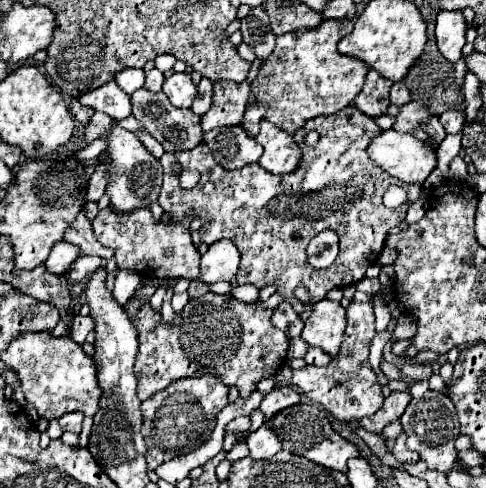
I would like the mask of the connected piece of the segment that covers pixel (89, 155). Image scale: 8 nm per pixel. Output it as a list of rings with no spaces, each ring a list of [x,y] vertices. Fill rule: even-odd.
[[[100,137],[95,139],[84,149],[74,154],[74,158],[79,161],[96,159],[106,149],[106,138]]]

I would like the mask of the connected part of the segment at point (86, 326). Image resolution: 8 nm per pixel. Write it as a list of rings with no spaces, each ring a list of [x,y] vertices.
[[[76,315],[74,321],[72,321],[72,329],[70,329],[70,339],[76,341],[78,345],[84,343],[86,335],[92,331],[94,323],[92,323],[92,317],[82,317],[82,315]]]

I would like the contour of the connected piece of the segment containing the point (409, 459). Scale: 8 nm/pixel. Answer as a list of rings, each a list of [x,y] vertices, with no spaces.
[[[404,433],[394,441],[394,447],[392,447],[392,455],[400,461],[400,463],[404,463],[404,465],[414,465],[414,463],[418,463],[418,455],[416,453],[412,453],[412,451],[408,451],[406,449],[406,445],[404,445]]]

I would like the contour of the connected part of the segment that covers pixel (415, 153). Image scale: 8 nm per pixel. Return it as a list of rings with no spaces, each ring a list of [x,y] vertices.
[[[380,131],[368,145],[368,157],[392,177],[406,183],[424,183],[436,167],[436,153],[410,133]]]

